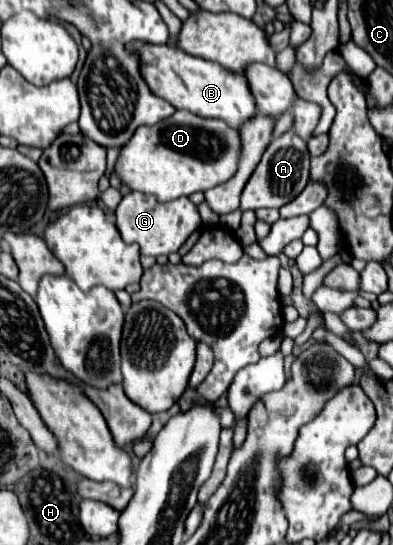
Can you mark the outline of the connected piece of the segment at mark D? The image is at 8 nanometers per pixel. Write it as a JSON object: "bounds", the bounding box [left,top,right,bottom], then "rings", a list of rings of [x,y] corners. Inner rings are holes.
{"bounds":[116,111,242,201],"rings":[[[176,111],[152,127],[136,129],[118,157],[116,173],[132,191],[156,195],[158,201],[174,201],[182,195],[206,191],[228,181],[238,171],[238,157],[242,153],[238,133],[240,129],[230,129],[226,121]]]}

